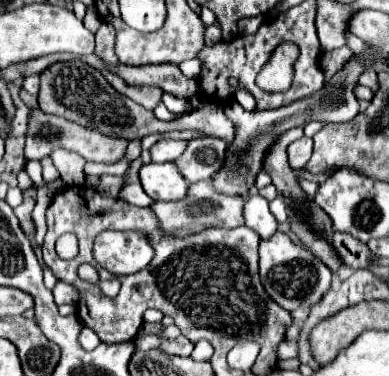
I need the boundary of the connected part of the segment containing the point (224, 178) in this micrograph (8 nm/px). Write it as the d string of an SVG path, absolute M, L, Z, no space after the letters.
M352 56L342 70L338 70L322 88L320 92L312 92L308 100L296 100L284 108L268 110L268 112L248 112L244 110L238 102L228 102L224 106L224 114L228 120L232 120L236 128L236 140L228 144L228 156L224 160L224 168L212 176L212 188L216 192L226 194L226 196L248 196L256 184L256 174L262 172L264 168L264 156L268 156L268 148L276 142L276 136L288 132L290 128L304 126L314 120L324 120L324 122L348 122L358 114L358 100L354 96L354 88L358 86L358 78L364 74L366 66L360 62L358 56Z

